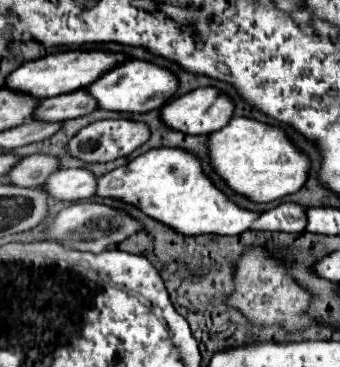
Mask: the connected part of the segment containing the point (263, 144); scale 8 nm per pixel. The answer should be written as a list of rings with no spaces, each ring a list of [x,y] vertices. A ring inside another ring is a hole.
[[[232,118],[228,126],[224,126],[218,132],[212,132],[210,156],[212,156],[212,166],[226,180],[226,184],[232,190],[236,190],[238,194],[244,194],[254,202],[272,202],[272,200],[298,192],[306,184],[306,180],[310,176],[310,166],[312,166],[310,156],[306,152],[302,152],[280,126],[264,124],[254,118]]]

